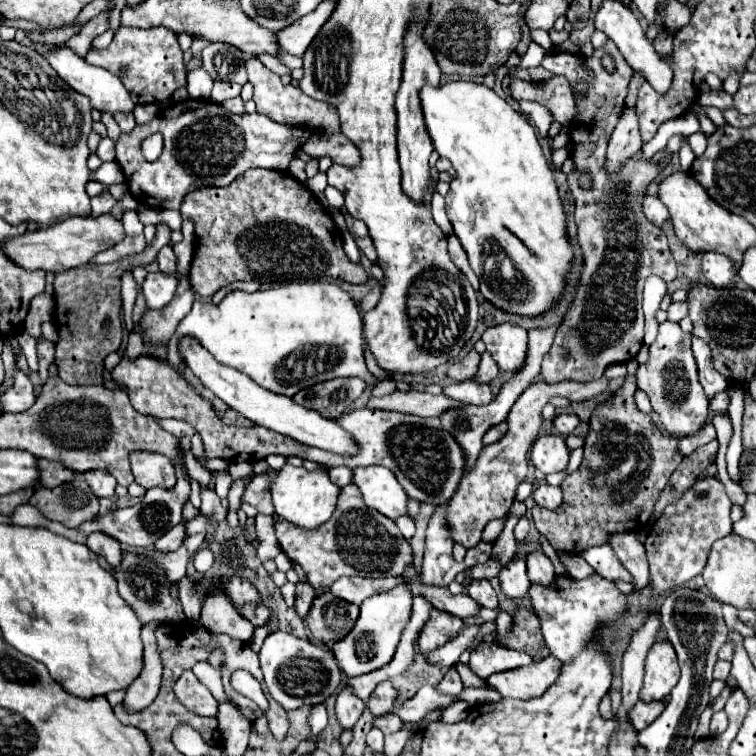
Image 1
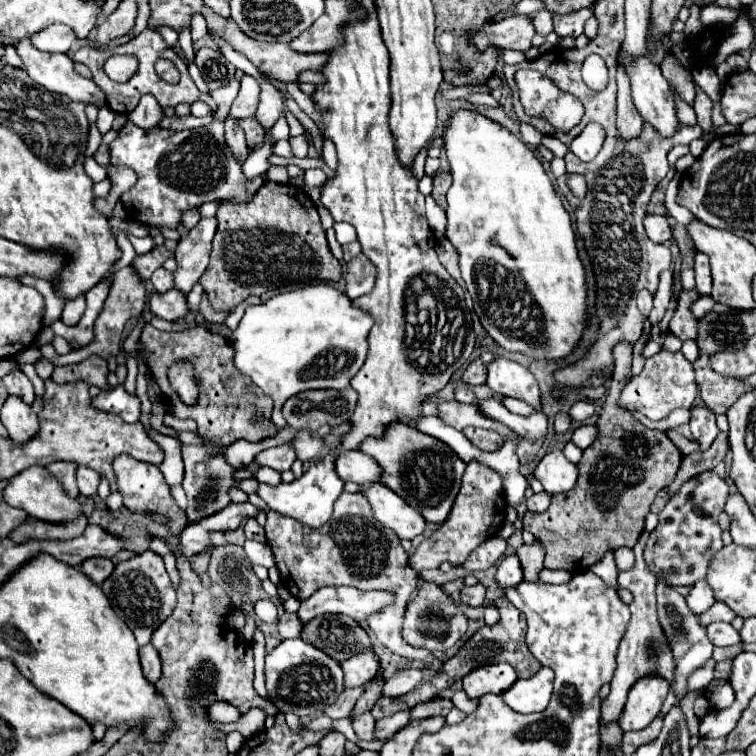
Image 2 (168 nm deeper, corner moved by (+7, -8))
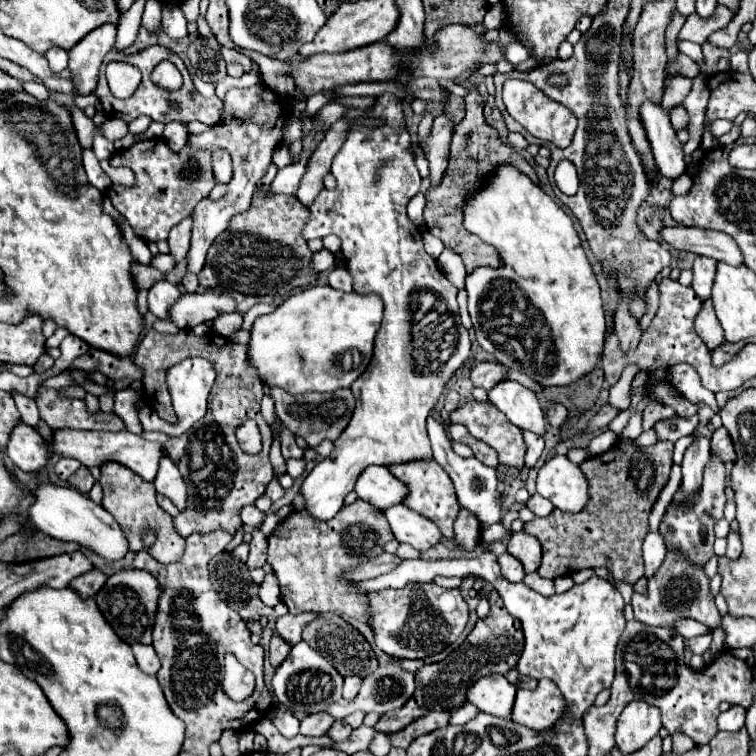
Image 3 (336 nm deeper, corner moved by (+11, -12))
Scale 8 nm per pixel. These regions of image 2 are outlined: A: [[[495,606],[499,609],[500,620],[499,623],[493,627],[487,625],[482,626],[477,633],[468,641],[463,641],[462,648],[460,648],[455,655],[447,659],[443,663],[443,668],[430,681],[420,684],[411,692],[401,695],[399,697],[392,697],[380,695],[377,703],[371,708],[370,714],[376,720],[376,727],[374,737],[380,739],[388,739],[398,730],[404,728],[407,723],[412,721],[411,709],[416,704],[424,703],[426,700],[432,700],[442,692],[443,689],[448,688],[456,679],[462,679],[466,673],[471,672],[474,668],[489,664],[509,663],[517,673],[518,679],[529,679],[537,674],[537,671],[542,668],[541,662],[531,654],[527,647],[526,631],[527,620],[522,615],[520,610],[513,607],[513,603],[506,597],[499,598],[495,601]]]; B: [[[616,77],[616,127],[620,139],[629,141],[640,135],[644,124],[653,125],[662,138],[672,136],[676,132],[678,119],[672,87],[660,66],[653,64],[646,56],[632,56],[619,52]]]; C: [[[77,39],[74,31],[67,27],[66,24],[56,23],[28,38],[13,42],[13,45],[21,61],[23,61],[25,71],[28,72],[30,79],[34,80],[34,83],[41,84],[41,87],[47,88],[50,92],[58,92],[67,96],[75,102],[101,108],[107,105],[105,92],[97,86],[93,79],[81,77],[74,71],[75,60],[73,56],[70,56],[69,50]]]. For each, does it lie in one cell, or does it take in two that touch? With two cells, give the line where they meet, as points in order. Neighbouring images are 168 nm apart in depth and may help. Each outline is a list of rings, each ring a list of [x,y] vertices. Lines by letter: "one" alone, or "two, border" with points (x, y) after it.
A: two, border (410, 709), (406, 708), (395, 711), (376, 721)
B: two, border (620, 62), (629, 82), (632, 103), (645, 123)
C: two, border (28, 38), (35, 47), (42, 51), (66, 52), (68, 54)

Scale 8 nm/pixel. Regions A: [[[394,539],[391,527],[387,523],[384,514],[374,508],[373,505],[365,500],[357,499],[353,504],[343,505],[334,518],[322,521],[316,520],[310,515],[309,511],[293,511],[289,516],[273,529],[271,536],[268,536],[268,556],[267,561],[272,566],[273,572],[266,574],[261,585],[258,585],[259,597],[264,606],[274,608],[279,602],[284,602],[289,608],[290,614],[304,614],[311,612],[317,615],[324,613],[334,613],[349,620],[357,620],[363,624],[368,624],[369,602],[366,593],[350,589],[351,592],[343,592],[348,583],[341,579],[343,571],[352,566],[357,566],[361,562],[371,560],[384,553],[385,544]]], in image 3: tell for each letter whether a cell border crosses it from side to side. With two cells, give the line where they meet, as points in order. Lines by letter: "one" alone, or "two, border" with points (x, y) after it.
A: two, border (273, 572), (277, 578), (279, 597), (282, 600)

